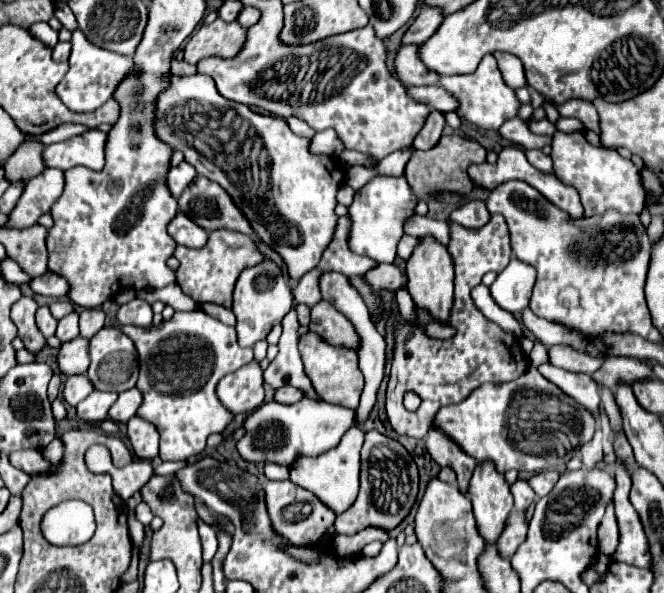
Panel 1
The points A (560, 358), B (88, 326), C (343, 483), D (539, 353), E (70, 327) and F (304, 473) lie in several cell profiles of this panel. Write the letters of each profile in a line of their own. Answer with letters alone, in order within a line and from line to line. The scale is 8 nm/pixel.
A
B
C F
D
E

